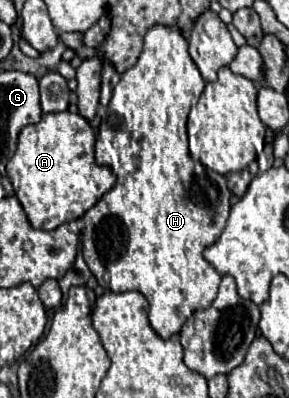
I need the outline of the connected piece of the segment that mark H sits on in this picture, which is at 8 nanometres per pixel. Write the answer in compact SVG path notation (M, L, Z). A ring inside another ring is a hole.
M157 25L145 35L145 47L137 65L121 75L97 129L97 163L111 167L117 183L83 215L83 257L101 287L105 287L107 271L111 291L139 291L145 295L149 301L149 323L161 339L177 335L195 311L207 309L207 305L215 301L221 283L221 275L205 261L203 251L213 245L225 229L231 209L231 191L223 175L203 167L199 161L195 161L195 165L187 149L187 113L203 93L203 87L205 81L187 53L187 41L181 31ZM201 195L211 201L215 199L215 205L211 205L211 209L195 205L195 201L203 199Z

